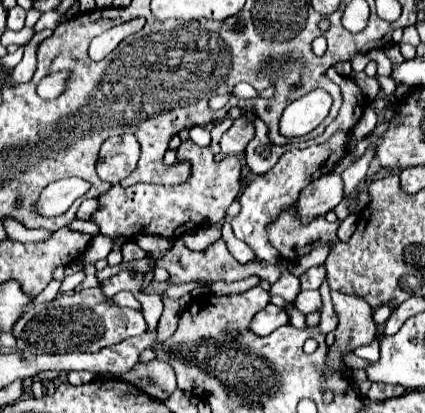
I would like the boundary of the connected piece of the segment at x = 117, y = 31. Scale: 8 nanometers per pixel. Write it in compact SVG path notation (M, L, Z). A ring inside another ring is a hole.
M138 17L138 19L120 23L120 25L116 25L116 27L108 29L108 31L100 33L100 35L94 37L92 43L90 43L90 57L92 57L94 61L102 61L104 57L108 57L108 55L118 47L118 43L120 43L122 39L126 39L128 35L140 31L140 29L144 27L144 23L146 23L144 17Z

